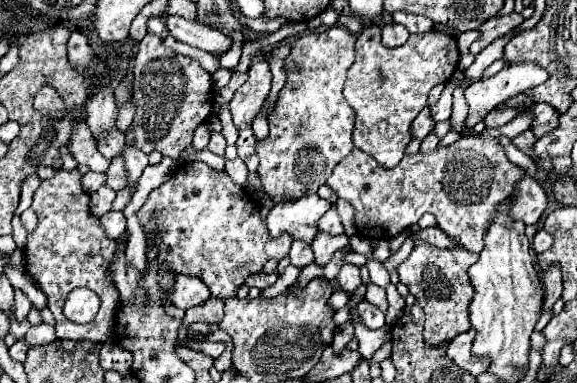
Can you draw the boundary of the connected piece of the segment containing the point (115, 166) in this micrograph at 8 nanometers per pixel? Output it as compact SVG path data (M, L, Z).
M113 158L113 160L111 160L111 164L109 164L109 168L107 168L105 176L107 176L107 182L105 182L105 186L113 188L115 192L127 186L127 174L125 174L123 160L121 160L121 158Z

